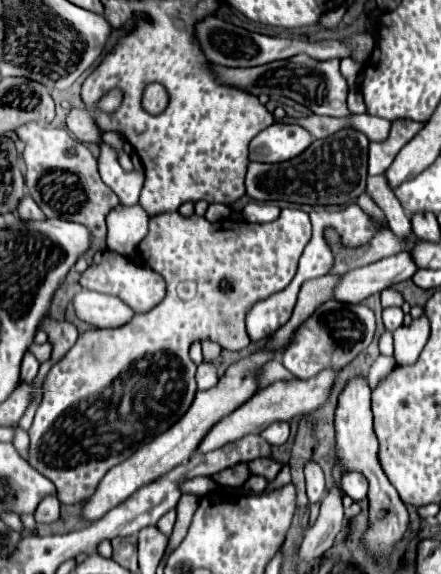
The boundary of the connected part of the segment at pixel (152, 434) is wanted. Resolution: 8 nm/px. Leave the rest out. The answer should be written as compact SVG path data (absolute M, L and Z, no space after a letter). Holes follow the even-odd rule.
M291 207L283 208L280 218L268 224L252 224L244 220L232 222L230 218L208 222L196 214L184 218L178 212L160 214L150 220L148 234L138 244L138 252L146 266L166 280L166 298L150 312L136 314L132 322L120 328L86 330L44 378L44 398L28 430L28 462L56 484L62 504L88 500L112 466L126 460L134 450L168 430L182 418L182 414L186 414L196 394L196 366L188 358L190 346L194 342L210 340L220 344L222 350L246 348L250 344L244 324L248 310L254 302L288 286L296 274L298 258L308 244L310 234L312 226L308 214ZM222 280L228 282L228 290L220 290Z

